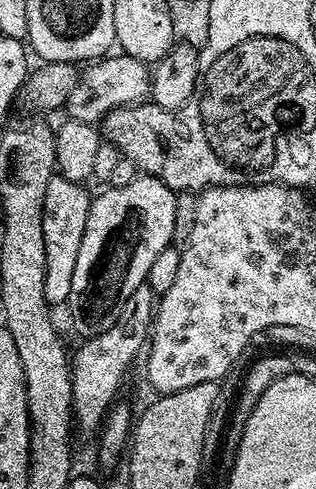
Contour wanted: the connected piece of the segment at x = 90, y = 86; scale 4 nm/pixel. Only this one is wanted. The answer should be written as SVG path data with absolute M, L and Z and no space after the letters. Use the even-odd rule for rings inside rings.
M105 55L89 64L88 70L80 73L78 83L74 91L70 91L70 97L66 106L66 113L74 121L101 122L107 117L111 109L136 105L143 97L149 96L152 88L152 74L145 62L127 55L112 57Z

